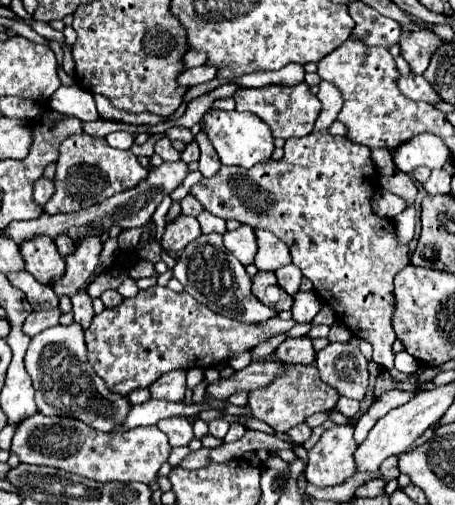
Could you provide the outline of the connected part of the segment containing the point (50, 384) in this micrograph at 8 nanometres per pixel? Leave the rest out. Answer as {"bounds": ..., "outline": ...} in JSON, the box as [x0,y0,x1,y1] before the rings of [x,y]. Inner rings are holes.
{"bounds":[24,322,132,432],"outline":[[[76,322],[70,326],[58,324],[36,334],[30,340],[24,362],[36,390],[38,410],[44,416],[72,416],[96,430],[112,432],[126,420],[132,408],[128,396],[116,396],[114,392],[108,392],[104,380],[96,376],[88,360],[84,330],[80,330],[80,324]]]}

